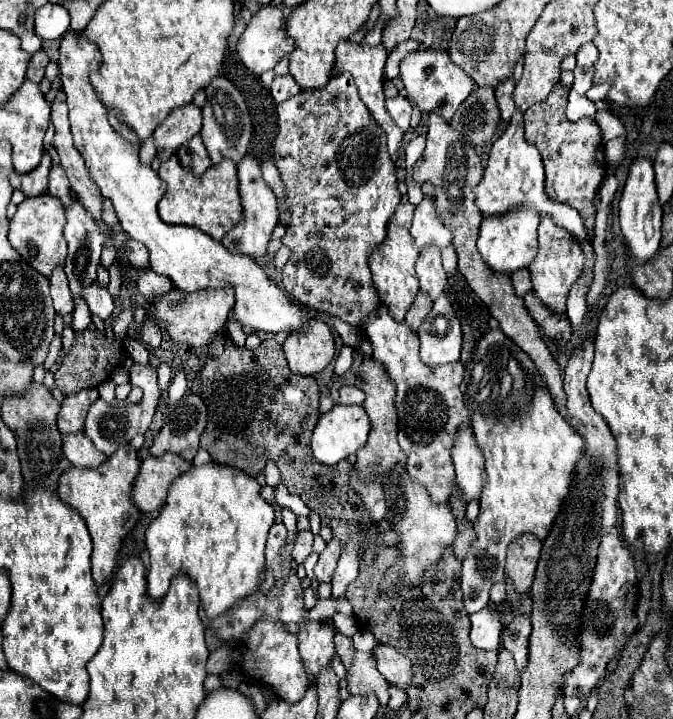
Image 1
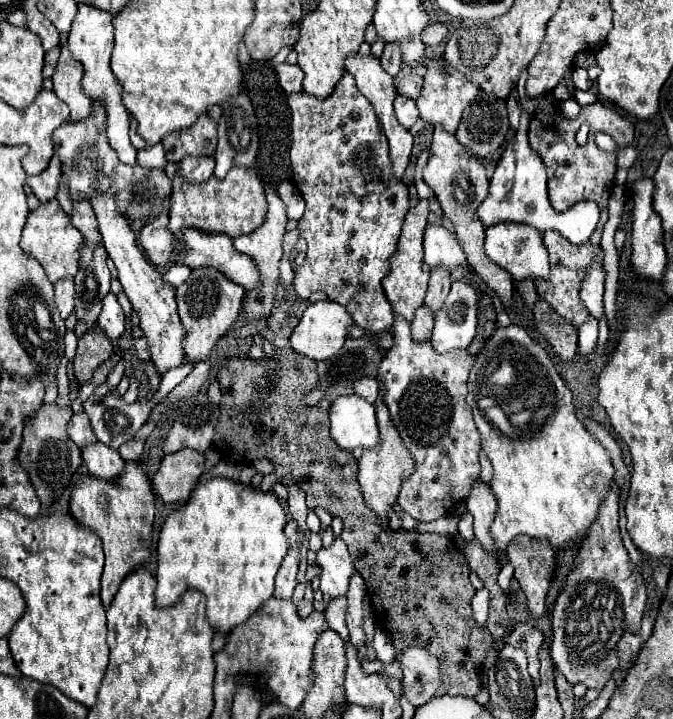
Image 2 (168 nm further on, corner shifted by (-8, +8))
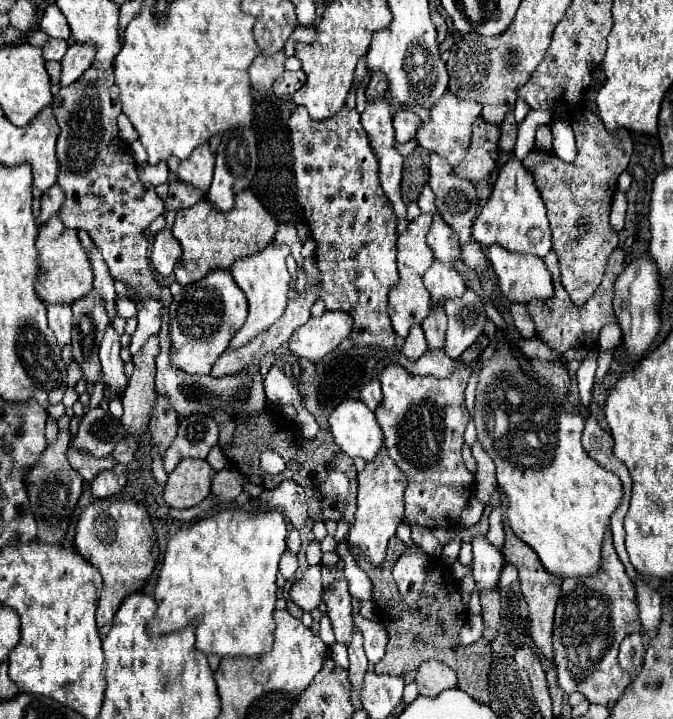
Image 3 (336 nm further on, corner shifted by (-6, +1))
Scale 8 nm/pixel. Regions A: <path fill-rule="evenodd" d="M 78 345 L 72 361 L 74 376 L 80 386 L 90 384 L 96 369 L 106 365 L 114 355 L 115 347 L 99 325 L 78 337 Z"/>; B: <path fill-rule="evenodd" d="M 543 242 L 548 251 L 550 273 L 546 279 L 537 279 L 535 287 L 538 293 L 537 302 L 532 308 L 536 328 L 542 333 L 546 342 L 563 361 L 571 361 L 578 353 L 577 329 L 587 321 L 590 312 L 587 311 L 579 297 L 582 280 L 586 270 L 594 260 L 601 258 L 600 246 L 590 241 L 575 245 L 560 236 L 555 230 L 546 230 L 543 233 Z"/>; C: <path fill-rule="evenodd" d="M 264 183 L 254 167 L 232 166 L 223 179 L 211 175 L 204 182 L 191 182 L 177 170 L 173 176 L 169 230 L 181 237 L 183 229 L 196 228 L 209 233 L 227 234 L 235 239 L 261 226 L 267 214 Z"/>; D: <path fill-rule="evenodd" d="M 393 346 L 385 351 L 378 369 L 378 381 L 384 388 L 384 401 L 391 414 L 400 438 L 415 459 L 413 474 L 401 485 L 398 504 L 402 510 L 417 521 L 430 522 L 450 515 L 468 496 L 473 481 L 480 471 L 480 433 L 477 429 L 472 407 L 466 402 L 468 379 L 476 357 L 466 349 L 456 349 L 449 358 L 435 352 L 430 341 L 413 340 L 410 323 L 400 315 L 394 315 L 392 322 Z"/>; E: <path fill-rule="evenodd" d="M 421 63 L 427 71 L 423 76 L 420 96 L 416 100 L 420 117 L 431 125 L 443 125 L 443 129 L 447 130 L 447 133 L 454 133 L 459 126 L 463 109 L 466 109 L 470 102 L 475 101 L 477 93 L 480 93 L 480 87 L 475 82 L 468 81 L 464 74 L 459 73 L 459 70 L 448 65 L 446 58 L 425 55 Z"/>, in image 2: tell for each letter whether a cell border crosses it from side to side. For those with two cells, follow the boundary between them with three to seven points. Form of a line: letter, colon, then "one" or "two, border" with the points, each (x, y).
A: one
B: two, border (539, 298), (544, 299), (560, 316), (577, 328)
C: one
D: one
E: one

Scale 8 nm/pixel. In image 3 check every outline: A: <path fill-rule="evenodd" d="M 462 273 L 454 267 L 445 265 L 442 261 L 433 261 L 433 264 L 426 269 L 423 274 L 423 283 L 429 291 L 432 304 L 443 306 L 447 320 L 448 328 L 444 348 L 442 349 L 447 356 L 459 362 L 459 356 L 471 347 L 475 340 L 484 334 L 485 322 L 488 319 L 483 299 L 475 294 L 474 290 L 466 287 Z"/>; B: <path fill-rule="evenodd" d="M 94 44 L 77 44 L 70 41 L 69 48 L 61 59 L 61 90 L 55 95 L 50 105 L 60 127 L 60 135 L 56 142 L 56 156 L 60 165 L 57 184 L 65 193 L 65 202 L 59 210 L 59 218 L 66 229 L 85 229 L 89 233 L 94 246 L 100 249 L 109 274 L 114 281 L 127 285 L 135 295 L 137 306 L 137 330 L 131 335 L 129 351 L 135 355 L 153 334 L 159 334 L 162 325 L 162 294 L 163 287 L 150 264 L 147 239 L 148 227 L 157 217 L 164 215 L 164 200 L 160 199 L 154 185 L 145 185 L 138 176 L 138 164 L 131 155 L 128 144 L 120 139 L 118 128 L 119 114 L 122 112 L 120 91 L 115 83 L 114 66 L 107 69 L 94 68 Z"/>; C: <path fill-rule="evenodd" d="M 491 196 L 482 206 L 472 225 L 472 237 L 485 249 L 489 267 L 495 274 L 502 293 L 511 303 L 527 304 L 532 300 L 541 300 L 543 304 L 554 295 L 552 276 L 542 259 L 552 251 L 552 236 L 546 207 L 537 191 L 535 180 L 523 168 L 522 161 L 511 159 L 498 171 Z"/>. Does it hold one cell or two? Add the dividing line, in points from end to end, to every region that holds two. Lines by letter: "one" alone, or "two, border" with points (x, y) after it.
A: two, border (466, 287), (459, 297), (450, 298), (443, 305)
B: two, border (92, 66), (77, 80), (61, 87)
C: two, border (485, 249), (495, 243), (508, 250), (533, 254), (541, 259)

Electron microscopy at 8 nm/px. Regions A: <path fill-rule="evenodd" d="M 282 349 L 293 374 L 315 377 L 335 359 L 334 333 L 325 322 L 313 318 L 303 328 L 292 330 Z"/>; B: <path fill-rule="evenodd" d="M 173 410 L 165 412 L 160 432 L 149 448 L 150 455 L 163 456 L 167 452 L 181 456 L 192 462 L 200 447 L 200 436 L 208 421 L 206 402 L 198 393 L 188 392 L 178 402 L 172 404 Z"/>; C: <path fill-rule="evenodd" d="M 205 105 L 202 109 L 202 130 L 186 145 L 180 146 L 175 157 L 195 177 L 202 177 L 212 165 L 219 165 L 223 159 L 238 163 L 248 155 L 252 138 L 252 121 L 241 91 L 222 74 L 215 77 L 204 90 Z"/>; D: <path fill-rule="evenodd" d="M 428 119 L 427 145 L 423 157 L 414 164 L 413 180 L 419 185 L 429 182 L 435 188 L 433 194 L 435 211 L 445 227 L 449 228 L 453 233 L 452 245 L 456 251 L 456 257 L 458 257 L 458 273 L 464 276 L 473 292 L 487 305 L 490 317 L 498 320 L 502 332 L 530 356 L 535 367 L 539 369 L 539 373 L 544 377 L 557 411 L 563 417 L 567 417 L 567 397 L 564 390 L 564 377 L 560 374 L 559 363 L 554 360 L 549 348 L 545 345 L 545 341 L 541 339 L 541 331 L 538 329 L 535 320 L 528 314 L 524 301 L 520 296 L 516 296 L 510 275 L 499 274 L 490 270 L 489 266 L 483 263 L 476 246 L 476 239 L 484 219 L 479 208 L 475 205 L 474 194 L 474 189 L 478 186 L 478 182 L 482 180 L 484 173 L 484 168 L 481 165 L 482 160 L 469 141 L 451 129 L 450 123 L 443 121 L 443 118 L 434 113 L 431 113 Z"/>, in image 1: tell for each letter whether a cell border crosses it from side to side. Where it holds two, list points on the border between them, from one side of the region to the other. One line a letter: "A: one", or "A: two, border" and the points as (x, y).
A: one
B: one
C: two, border (200, 135), (202, 144), (212, 164)
D: one

